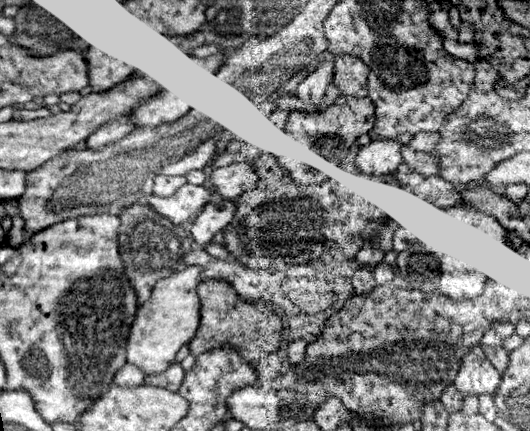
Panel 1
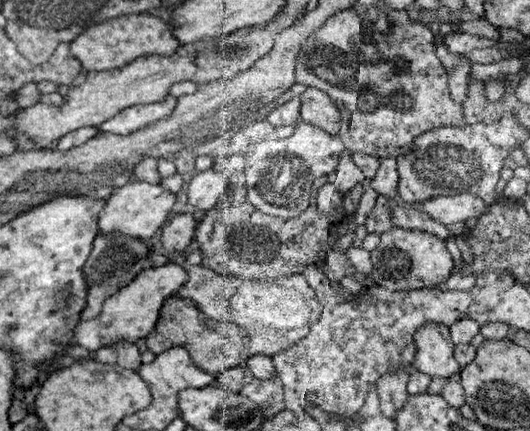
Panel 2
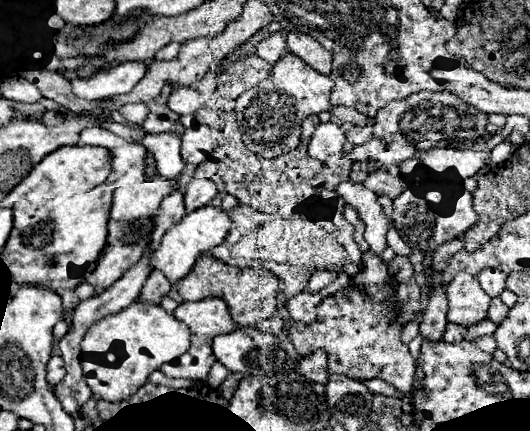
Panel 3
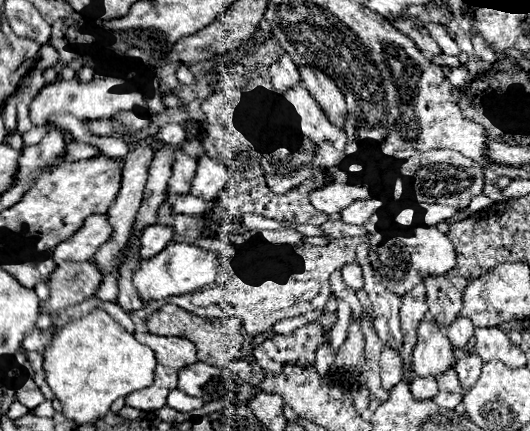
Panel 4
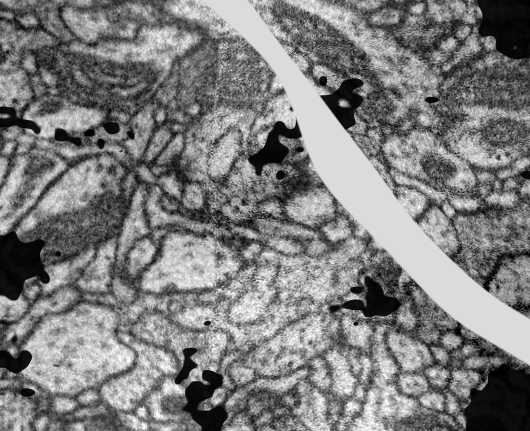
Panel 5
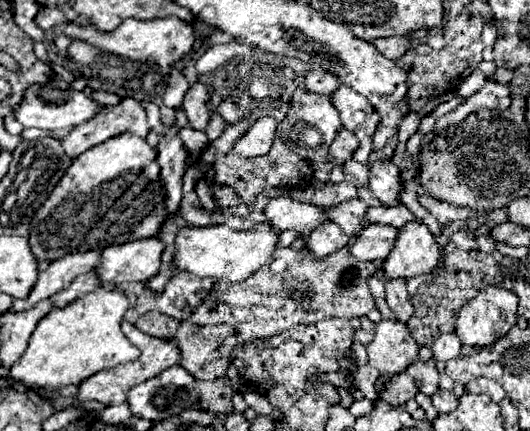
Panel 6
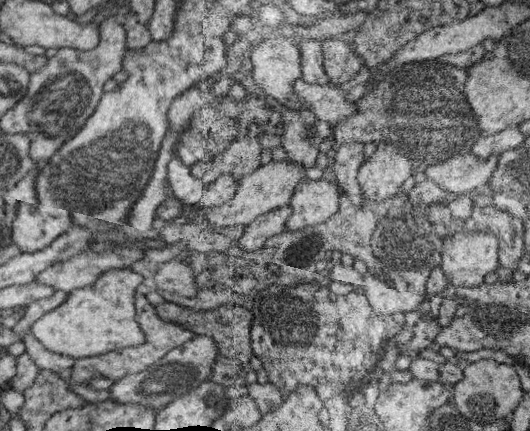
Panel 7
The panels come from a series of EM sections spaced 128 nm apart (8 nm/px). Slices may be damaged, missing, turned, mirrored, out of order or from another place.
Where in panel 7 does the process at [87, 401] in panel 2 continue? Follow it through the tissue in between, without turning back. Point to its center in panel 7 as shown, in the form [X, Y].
[97, 320]

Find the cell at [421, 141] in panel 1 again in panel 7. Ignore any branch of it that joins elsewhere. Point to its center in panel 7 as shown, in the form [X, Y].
[265, 228]

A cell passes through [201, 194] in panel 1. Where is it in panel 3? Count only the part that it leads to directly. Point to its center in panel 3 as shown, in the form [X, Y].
[138, 200]

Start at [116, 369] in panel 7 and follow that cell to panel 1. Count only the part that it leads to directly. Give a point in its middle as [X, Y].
[215, 376]

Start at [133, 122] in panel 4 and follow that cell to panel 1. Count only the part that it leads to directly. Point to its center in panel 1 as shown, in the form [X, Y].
[164, 186]

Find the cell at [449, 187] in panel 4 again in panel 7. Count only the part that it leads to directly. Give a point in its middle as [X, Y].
[327, 104]

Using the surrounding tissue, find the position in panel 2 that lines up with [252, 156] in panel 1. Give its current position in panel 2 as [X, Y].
[231, 166]

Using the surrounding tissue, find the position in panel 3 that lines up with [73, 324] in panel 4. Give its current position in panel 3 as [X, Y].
[102, 301]

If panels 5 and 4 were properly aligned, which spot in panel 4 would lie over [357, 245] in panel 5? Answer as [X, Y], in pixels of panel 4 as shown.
[361, 230]

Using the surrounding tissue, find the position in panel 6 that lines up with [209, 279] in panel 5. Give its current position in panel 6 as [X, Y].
[217, 273]

